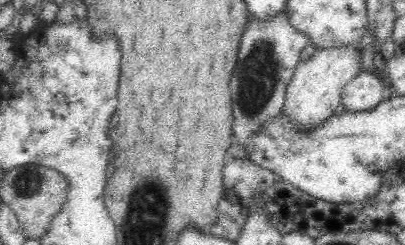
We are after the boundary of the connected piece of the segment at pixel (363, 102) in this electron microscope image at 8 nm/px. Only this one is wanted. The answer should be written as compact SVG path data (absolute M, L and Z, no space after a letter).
M360 71L344 86L341 101L346 111L364 113L384 100L384 84L377 75Z

